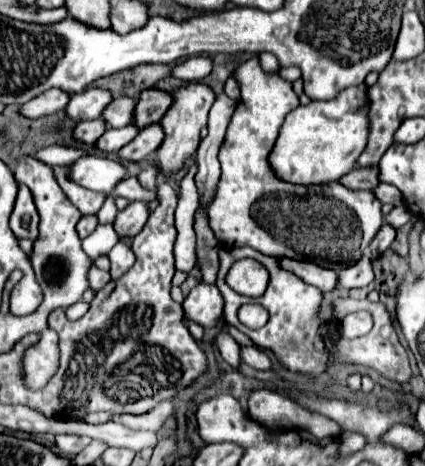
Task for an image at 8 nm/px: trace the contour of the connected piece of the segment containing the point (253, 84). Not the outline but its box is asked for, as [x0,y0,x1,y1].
[206,58,384,270]

